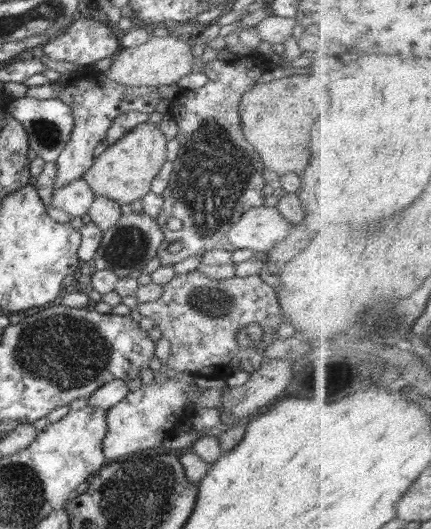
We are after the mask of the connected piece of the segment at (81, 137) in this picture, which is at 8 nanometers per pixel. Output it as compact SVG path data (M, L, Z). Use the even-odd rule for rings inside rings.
M105 75L101 80L95 76L80 77L78 81L61 89L58 99L70 106L74 125L69 141L55 161L55 165L57 165L55 189L78 180L91 168L94 161L93 150L105 137L105 133L117 116L129 111L144 112L149 115L151 112L155 112L157 104L162 100L158 87L124 85L107 79Z

